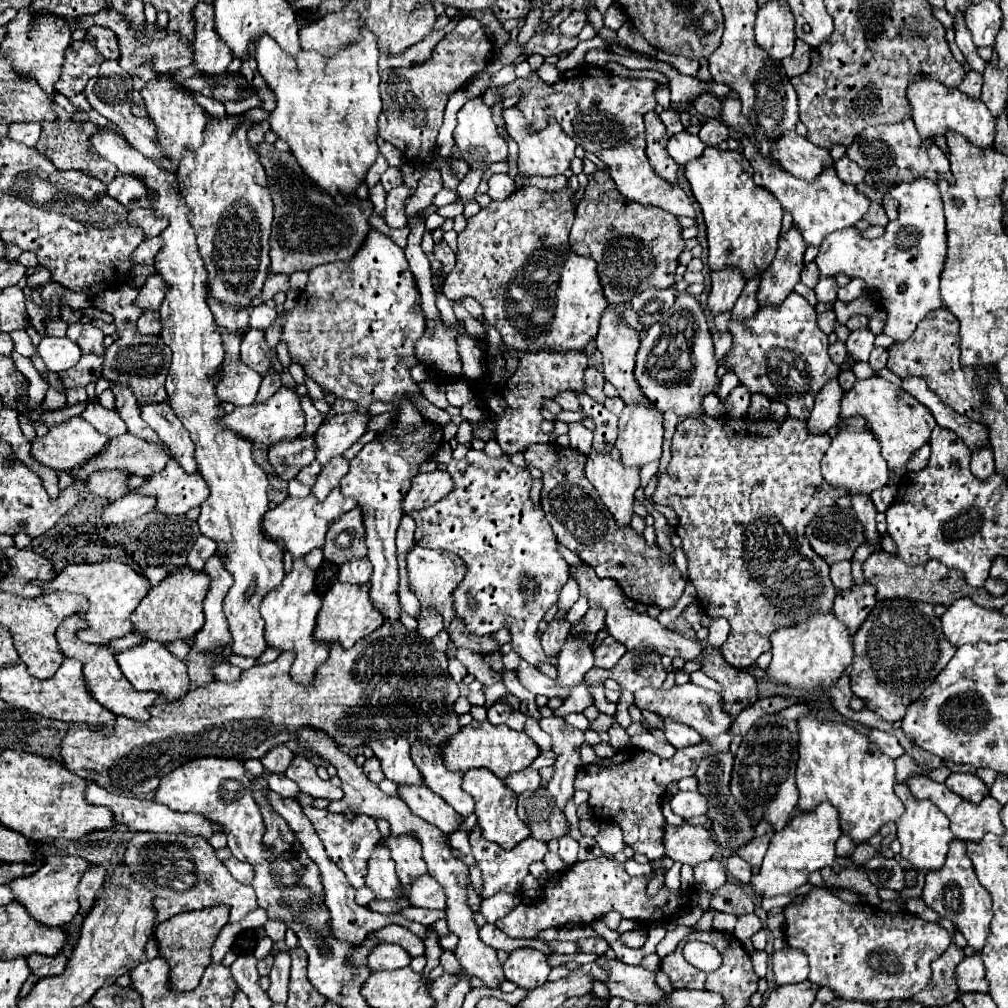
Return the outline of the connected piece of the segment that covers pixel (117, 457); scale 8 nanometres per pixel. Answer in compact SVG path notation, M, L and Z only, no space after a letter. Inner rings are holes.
M126 432L124 436L112 438L108 442L108 448L104 448L104 456L100 456L96 464L88 464L88 468L80 468L80 472L72 474L80 480L86 480L92 472L98 472L102 468L128 468L128 472L132 474L152 476L164 470L168 460L172 460L172 452L166 444L152 444Z

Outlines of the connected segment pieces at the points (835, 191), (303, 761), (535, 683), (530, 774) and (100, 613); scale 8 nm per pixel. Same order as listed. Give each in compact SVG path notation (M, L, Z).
M742 138L742 144L744 144L742 146L744 156L750 160L750 164L754 168L754 182L758 186L770 190L772 194L776 194L782 208L790 210L794 224L800 228L800 232L806 240L806 246L818 246L834 230L852 228L866 214L870 200L864 194L860 194L856 190L856 186L842 182L838 178L834 166L824 168L816 180L806 182L806 180L800 180L800 178L794 178L782 166L770 164L768 158L764 158L760 152L756 152L756 148L752 146L752 142L748 138Z
M294 756L292 764L288 766L288 772L286 776L290 780L294 780L298 784L298 788L312 796L312 798L326 798L326 800L340 800L344 798L344 792L342 788L336 788L332 786L330 782L322 780L318 774L316 774L316 766L308 760L308 758L302 758L302 756Z
M524 660L520 662L516 674L518 674L522 686L528 688L528 690L534 692L534 694L542 694L542 696L546 696L546 698L560 698L560 700L566 700L566 698L570 696L570 694L568 694L564 688L560 688L552 678L548 678L546 674L542 674L542 672L536 670L536 668L530 668L530 664L524 662Z
M532 768L520 770L520 772L512 774L512 776L508 776L508 780L504 780L504 782L516 794L526 792L526 790L538 790L542 786L542 778L540 778L538 770L532 770Z
M114 560L66 566L54 580L50 580L48 584L40 584L40 586L48 592L66 590L66 592L84 594L90 602L90 610L82 616L82 620L86 620L90 624L90 628L78 632L80 640L84 640L88 644L104 644L104 646L116 638L132 634L134 628L130 622L130 612L134 612L140 598L146 596L150 590L150 582L142 574L138 574L130 566L126 566L122 562L114 562Z

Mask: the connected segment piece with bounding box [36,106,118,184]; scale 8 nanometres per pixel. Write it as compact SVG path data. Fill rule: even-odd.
M54 106L54 110L58 112L58 120L42 122L42 134L40 134L40 140L36 144L38 152L48 156L56 168L62 168L62 170L82 170L82 172L88 172L88 174L104 180L106 184L110 184L110 180L118 174L118 168L112 166L108 160L104 160L100 156L88 154L90 136L96 132L98 126L92 124L92 122L84 122L84 124L82 122L74 122L70 114L62 114L60 106Z

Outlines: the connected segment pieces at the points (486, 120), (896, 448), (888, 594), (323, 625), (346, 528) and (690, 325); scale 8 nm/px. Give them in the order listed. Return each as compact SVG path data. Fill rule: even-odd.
M482 98L466 102L458 112L454 142L462 150L462 160L466 160L470 168L490 166L508 156L508 144L498 136L492 112Z
M884 378L858 380L854 388L844 394L840 416L854 416L854 414L868 418L872 432L878 436L882 444L882 458L888 462L888 468L898 474L906 470L910 456L918 448L928 444L930 432L936 426L936 420L932 420L928 408L924 408L916 398L908 396L908 392L904 392L900 386Z
M882 550L882 552L870 554L862 566L864 566L866 580L878 588L878 592L876 592L878 600L910 598L910 600L950 606L952 602L956 602L958 598L964 596L964 574L960 570L940 564L938 560L928 560L926 564L910 566L904 560L900 560L896 554L888 554Z
M336 582L324 596L322 608L318 612L318 626L316 626L316 640L320 642L340 642L342 648L352 648L358 640L374 632L384 624L384 616L370 600L370 582L352 586L346 582Z
M356 506L348 514L340 516L326 534L324 558L334 564L344 564L350 558L364 558L364 520L362 510Z
M680 294L674 306L666 310L660 322L650 326L646 336L642 338L642 344L636 354L636 368L634 368L636 384L640 386L642 394L662 412L674 410L680 416L702 416L700 412L702 400L718 384L716 370L718 370L718 360L714 358L714 344L712 344L710 328L706 322L706 312L696 298L692 298L690 294Z

